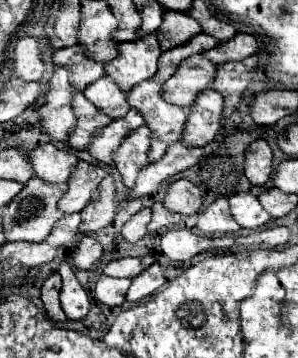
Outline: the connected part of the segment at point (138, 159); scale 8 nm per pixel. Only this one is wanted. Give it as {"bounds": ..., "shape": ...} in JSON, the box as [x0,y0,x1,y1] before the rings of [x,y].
{"bounds":[114,126,152,188],"shape":[[[142,126],[134,130],[116,150],[114,164],[116,164],[116,170],[122,174],[124,186],[134,188],[138,172],[150,164],[148,160],[150,144],[152,144],[152,132],[148,126]]]}

